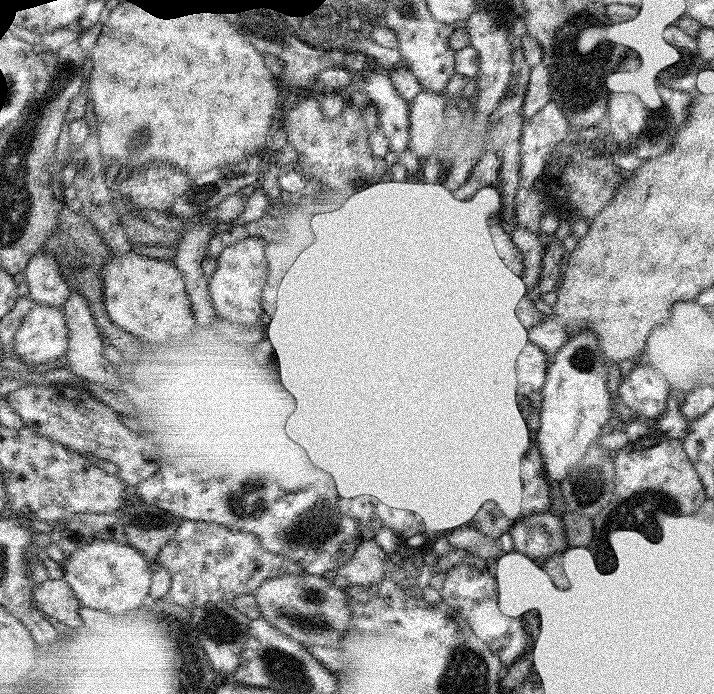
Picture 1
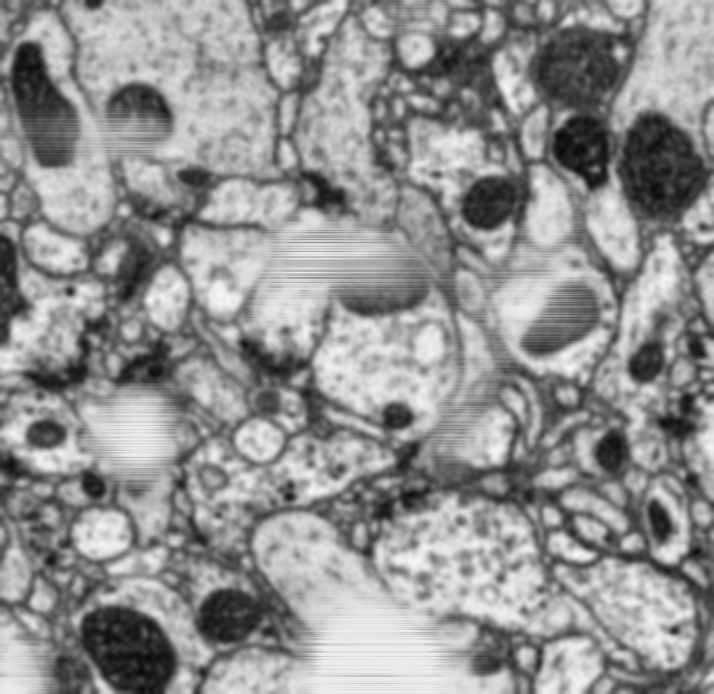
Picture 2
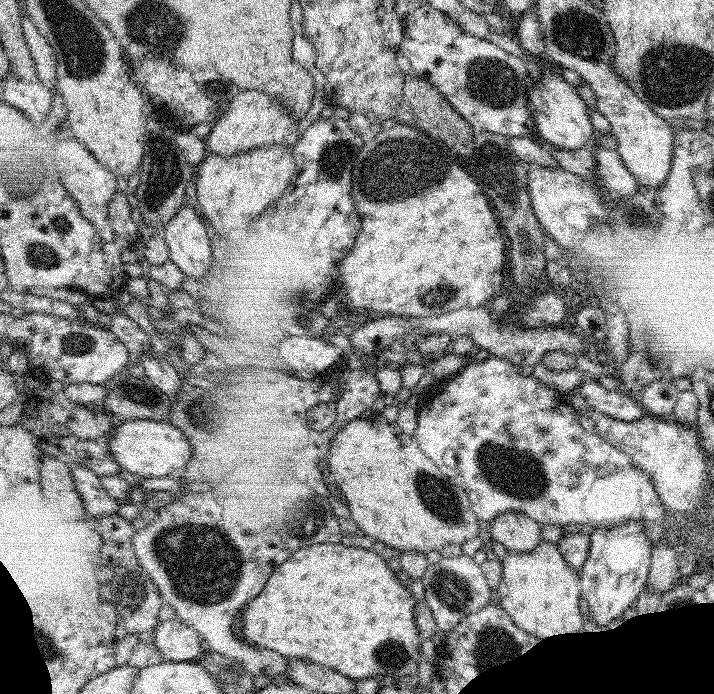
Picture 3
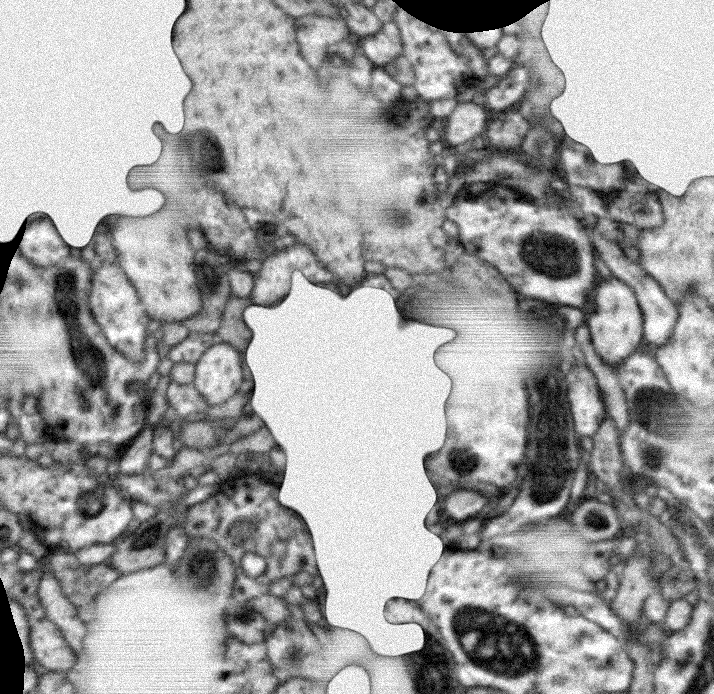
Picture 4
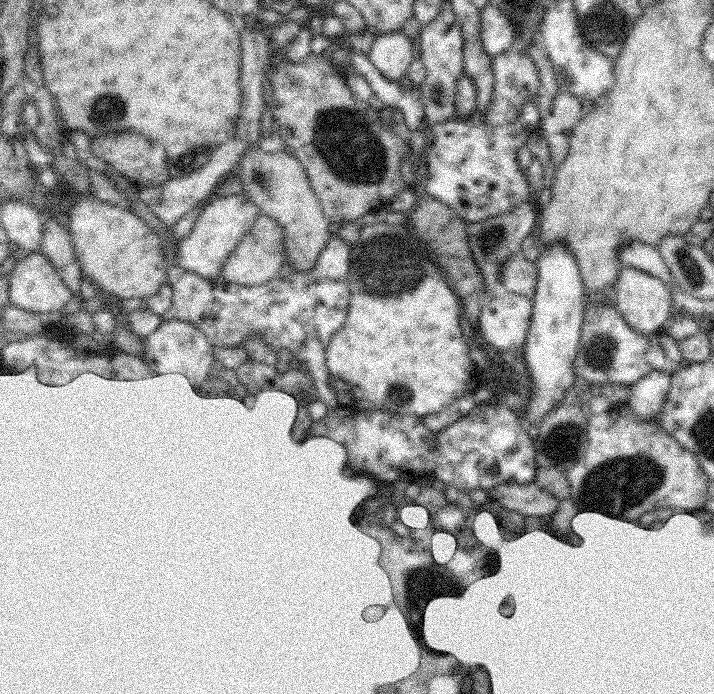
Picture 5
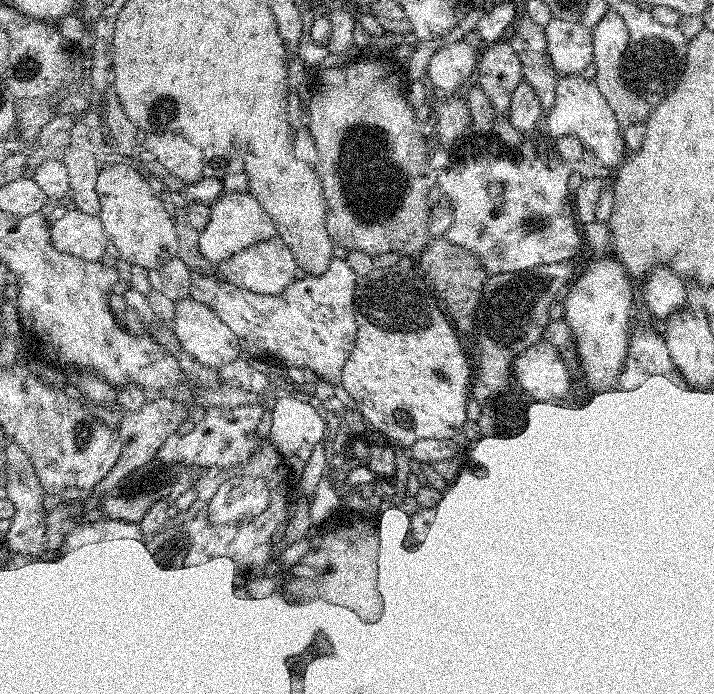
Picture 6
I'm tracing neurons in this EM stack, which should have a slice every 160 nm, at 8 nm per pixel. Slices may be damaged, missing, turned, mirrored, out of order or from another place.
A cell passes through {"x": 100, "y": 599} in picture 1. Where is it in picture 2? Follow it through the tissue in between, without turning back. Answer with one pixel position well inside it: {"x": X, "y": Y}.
{"x": 104, "y": 533}

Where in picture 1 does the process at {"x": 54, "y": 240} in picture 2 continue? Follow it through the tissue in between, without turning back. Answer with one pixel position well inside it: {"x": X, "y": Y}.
{"x": 43, "y": 336}

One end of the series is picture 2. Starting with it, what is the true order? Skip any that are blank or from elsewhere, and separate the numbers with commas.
2, 3, 4, 6, 5, 1

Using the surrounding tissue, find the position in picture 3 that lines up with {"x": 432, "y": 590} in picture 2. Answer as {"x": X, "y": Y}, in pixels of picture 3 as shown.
{"x": 479, "y": 473}

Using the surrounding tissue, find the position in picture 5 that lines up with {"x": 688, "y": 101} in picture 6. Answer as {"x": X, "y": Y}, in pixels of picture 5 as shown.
{"x": 633, "y": 57}

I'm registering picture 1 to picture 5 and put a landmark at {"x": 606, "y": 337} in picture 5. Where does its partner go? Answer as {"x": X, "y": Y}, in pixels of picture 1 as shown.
{"x": 638, "y": 372}

